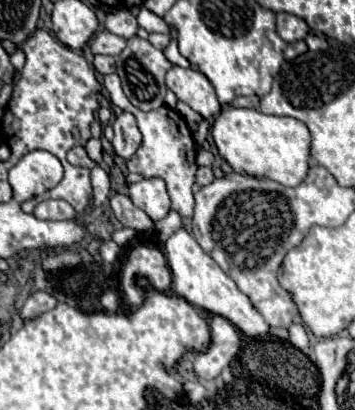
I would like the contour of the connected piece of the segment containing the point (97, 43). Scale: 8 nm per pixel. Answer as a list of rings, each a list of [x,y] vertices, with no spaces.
[[[103,31],[103,33],[97,33],[91,41],[89,41],[89,47],[91,51],[97,55],[111,55],[111,57],[117,57],[123,47],[125,47],[125,39],[119,37],[119,35],[113,35],[109,31]]]

